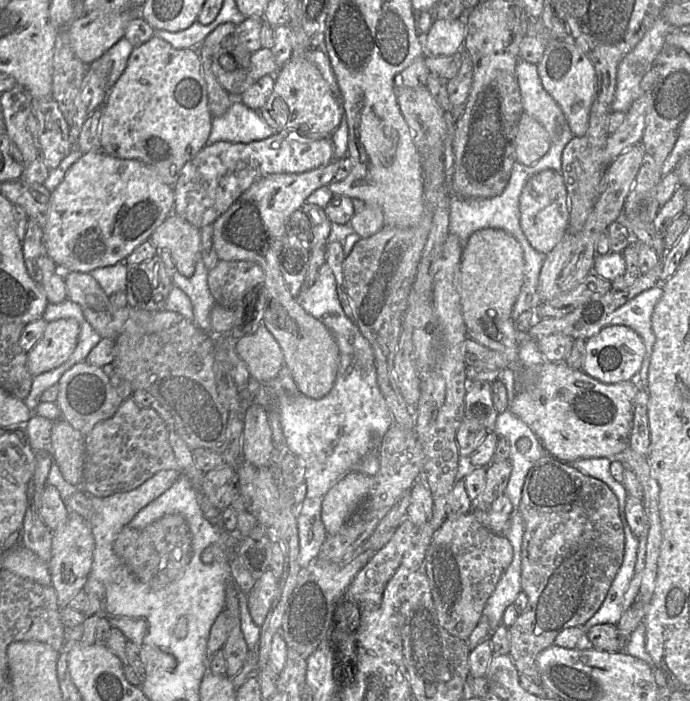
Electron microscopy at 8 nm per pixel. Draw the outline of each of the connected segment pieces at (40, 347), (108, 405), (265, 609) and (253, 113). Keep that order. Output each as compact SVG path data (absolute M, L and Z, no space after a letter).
M73 318L48 322L36 345L27 353L27 367L35 377L53 370L74 352L80 334L80 325Z
M86 361L75 364L67 370L58 382L59 393L55 401L61 410L61 418L86 436L100 421L111 417L120 407L122 399L101 367Z
M268 569L256 579L251 591L247 594L248 610L256 625L261 626L265 621L276 595L280 579Z
M234 98L229 109L222 116L212 118L212 127L207 144L213 144L217 141L247 143L265 139L274 133L276 131L261 117L259 111L250 109L240 98Z

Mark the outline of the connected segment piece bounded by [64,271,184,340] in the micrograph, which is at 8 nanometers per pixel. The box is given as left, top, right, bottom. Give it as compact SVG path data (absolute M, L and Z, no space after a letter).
M71 271L65 277L67 299L79 304L86 320L101 338L116 338L123 332L158 332L167 329L184 318L181 314L173 311L145 310L126 305L115 308L109 301L109 296L104 292L99 283L90 273Z

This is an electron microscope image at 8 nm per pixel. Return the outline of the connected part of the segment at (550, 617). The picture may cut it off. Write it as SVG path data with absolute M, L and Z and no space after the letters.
M549 453L542 456L527 473L522 488L518 511L524 523L524 534L521 546L521 588L527 595L528 603L525 610L518 615L515 622L508 627L510 643L508 654L520 674L526 675L536 684L541 684L541 677L536 664L538 654L542 650L553 645L556 636L561 631L569 627L584 625L598 611L622 564L625 536L619 515L618 499L609 486L599 479L582 473L578 469L572 467L570 463L559 461Z

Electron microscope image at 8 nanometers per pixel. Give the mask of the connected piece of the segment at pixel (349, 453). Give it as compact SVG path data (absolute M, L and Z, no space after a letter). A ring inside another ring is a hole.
M326 263L320 267L313 285L302 288L296 300L308 314L329 329L337 343L339 366L333 388L320 399L301 392L291 396L277 377L270 390L250 375L247 385L240 389L240 396L244 408L251 403L259 404L265 410L272 405L277 406L287 448L304 463L306 495L297 510L297 529L298 564L305 568L318 556L328 535L321 515L325 495L348 472L356 470L356 464L363 456L376 450L379 452L382 438L394 422L377 383L373 350L354 321L345 315L334 275ZM373 431L377 431L374 441L371 440Z

